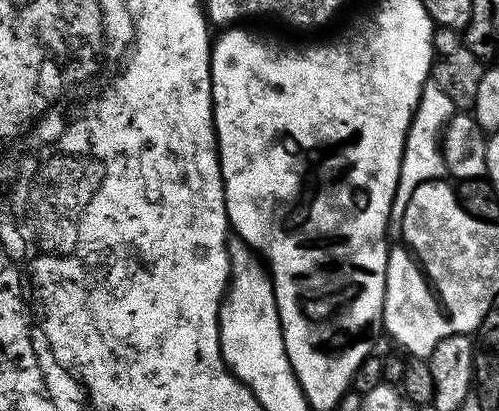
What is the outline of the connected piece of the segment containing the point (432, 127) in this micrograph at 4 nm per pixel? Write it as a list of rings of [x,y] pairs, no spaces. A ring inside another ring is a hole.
[[[433,80],[427,81],[422,89],[422,97],[415,108],[414,120],[411,122],[409,133],[406,136],[401,174],[394,195],[392,210],[390,211],[391,225],[401,225],[408,199],[412,196],[412,191],[415,190],[416,186],[428,180],[441,179],[447,173],[448,169],[441,152],[441,133],[445,123],[455,115],[455,112],[454,103],[440,90],[438,84]]]

